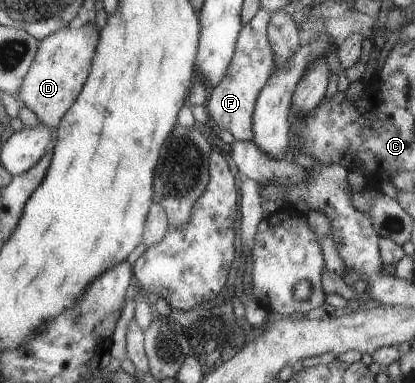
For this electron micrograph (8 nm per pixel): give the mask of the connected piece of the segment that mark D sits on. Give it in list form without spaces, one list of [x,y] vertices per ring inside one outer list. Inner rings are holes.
[[[73,22],[38,41],[16,99],[44,126],[56,129],[64,113],[73,105],[89,73],[98,37],[97,28],[92,23]]]

